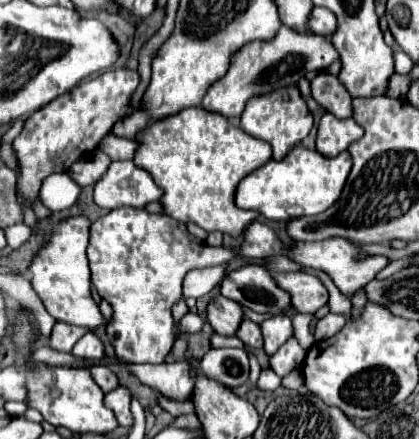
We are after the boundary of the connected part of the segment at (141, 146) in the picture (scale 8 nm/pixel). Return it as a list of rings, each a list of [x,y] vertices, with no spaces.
[[[201,106],[181,110],[181,114],[171,114],[169,118],[161,118],[153,122],[151,126],[143,128],[135,136],[137,150],[133,156],[135,166],[147,170],[153,178],[153,182],[163,188],[163,208],[165,214],[169,214],[175,220],[181,222],[195,222],[207,232],[219,230],[223,234],[231,234],[237,238],[243,234],[243,230],[259,216],[255,210],[241,210],[235,206],[235,188],[249,172],[261,168],[271,158],[271,146],[259,138],[253,138],[245,134],[241,128],[235,128],[229,124],[229,120],[217,112],[209,112]]]

